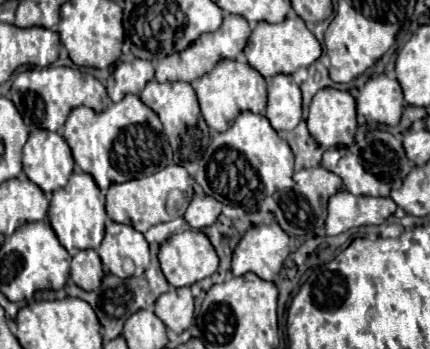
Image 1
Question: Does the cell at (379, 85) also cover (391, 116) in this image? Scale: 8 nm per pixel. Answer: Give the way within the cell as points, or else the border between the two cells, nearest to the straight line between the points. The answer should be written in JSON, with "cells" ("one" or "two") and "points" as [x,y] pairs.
{"cells":"one","points":[[389,94]]}

